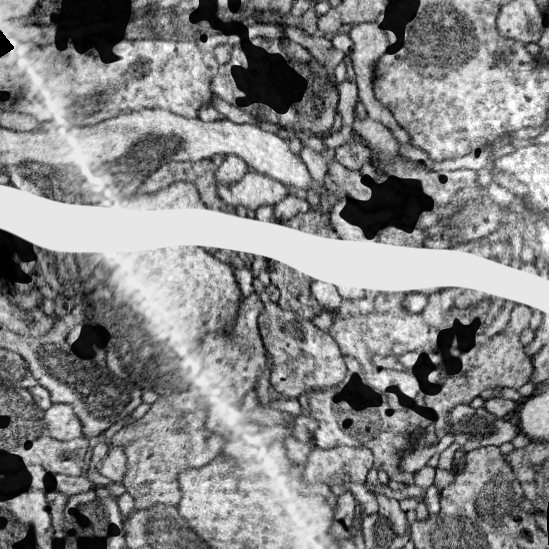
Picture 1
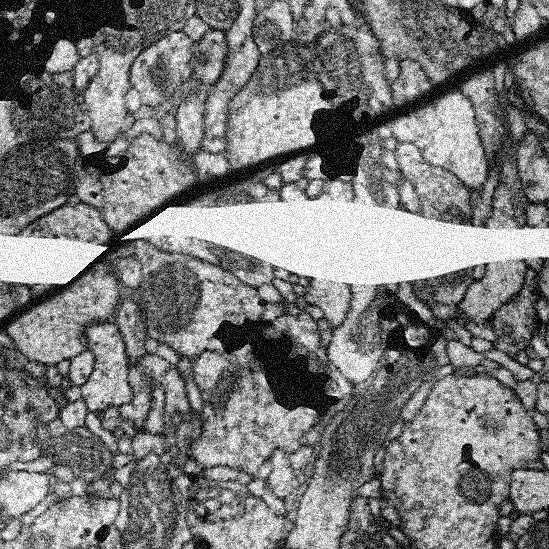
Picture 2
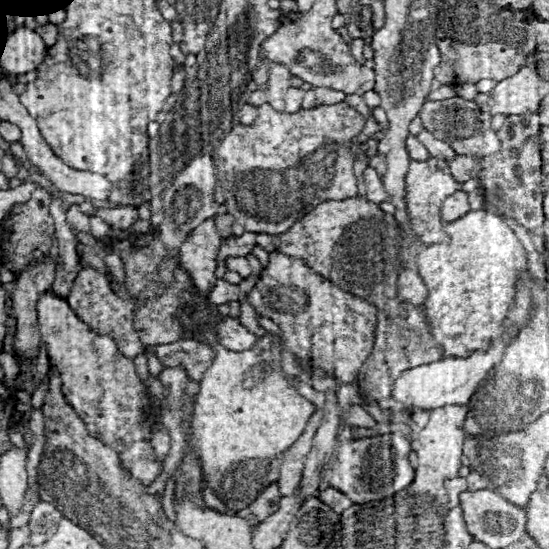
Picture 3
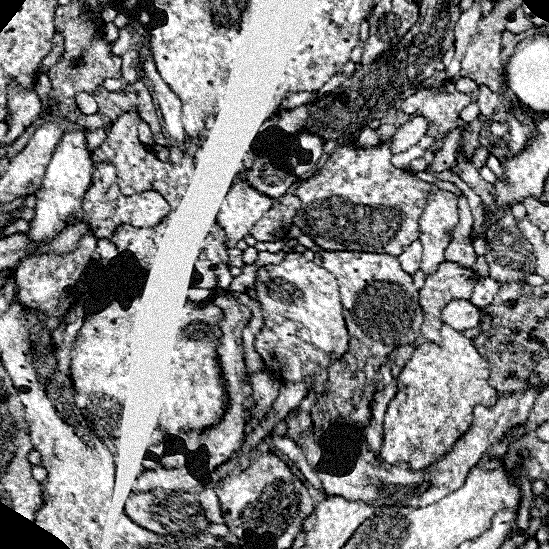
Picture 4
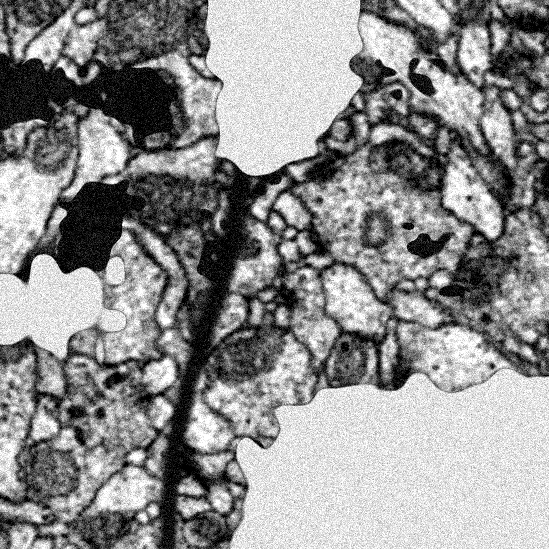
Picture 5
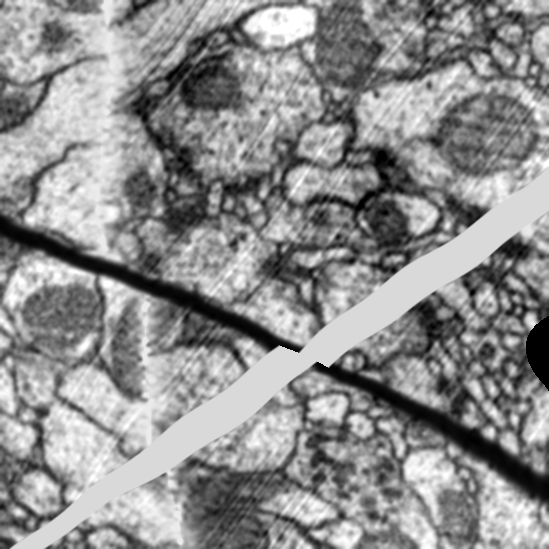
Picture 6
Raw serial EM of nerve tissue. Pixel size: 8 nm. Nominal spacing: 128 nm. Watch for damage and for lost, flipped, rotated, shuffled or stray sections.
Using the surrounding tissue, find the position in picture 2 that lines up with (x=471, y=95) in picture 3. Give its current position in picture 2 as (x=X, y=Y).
(x=85, y=485)

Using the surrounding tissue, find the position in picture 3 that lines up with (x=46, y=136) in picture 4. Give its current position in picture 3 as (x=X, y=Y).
(x=20, y=300)

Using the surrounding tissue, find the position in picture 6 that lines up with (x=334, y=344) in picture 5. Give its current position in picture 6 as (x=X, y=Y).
(x=349, y=221)

